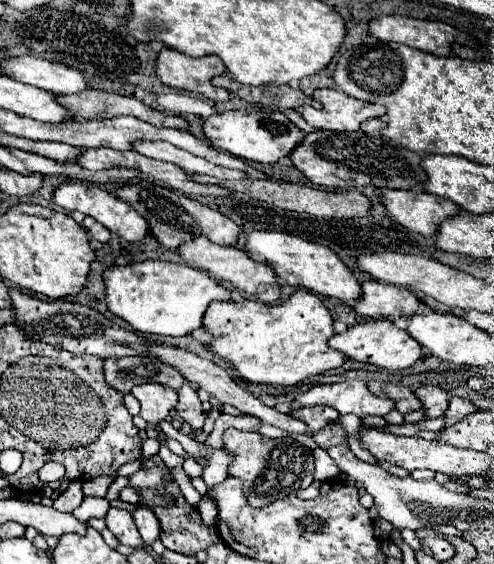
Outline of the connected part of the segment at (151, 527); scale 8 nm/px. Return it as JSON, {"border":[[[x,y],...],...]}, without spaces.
{"border":[[[141,506],[139,510],[133,512],[133,518],[135,518],[135,524],[139,528],[139,534],[141,534],[145,546],[151,546],[155,540],[159,540],[161,524],[157,524],[157,516],[149,508]]]}

